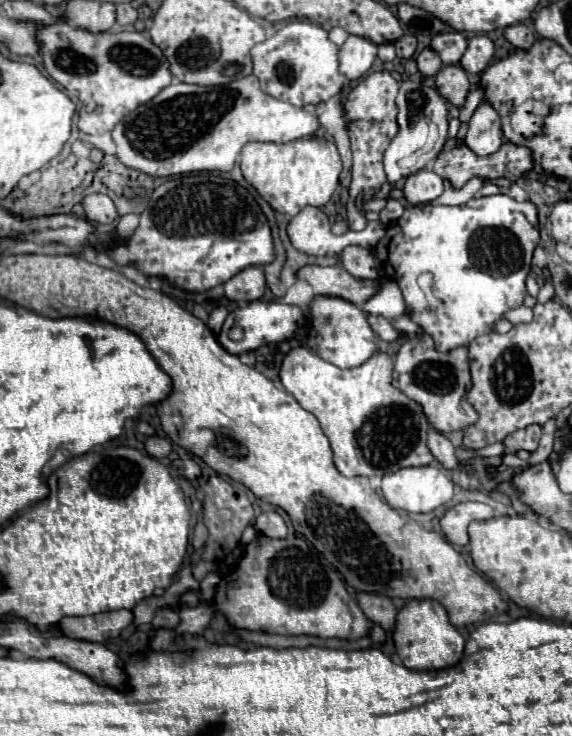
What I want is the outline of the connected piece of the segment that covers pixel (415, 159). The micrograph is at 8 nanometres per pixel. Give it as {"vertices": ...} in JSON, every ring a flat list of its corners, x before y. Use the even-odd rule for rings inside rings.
{"vertices":[[402,81,400,85,400,95,396,99,396,107,398,107,398,133,392,139,388,153,384,153,384,171,386,177,394,177,394,175,412,175,420,169,424,169,432,159,434,159,434,151,440,151,446,137,448,137,448,109,446,109,446,101,438,95,436,89,422,85,418,81],[428,123,436,123,438,127,438,139,432,145,430,151,422,151,424,143,426,143,426,133,428,131]]}

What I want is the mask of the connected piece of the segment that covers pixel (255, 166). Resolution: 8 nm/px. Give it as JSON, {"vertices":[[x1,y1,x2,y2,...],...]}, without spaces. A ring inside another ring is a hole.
{"vertices":[[306,137,290,143,248,143,240,155,244,179,272,205,272,209,296,215,302,207,322,207,338,187,342,161,334,141,324,137]]}

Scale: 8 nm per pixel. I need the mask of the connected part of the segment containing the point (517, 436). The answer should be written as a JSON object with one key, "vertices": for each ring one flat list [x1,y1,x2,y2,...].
{"vertices":[[528,425,520,431,514,431,512,435,508,435,502,443,504,443,504,455,506,453,516,453,520,449,534,453,538,449,542,437,542,427,540,425]]}

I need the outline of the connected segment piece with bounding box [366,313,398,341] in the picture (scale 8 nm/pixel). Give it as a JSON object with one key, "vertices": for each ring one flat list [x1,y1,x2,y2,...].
{"vertices":[[370,313,366,317,368,317,368,323,374,329,374,333,378,333,384,341,396,341,398,339,398,331,392,327,392,323,386,317,370,315]]}

